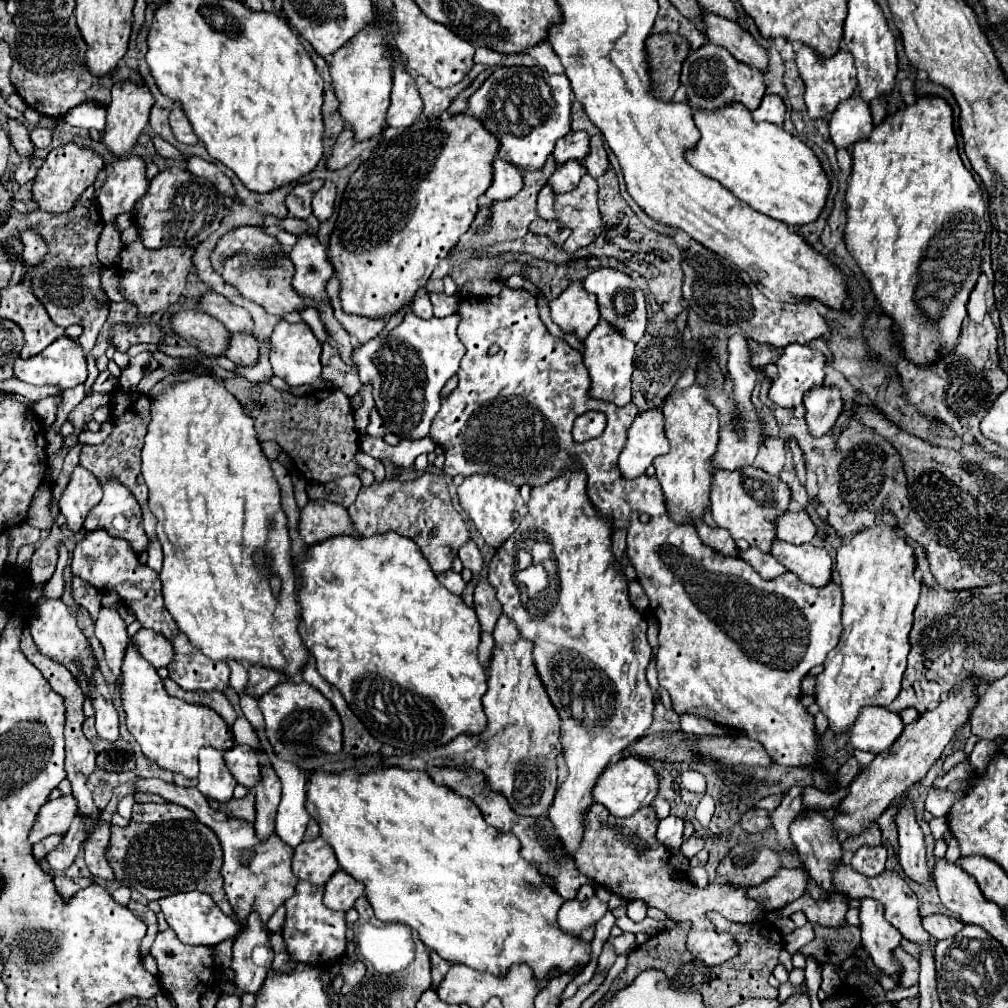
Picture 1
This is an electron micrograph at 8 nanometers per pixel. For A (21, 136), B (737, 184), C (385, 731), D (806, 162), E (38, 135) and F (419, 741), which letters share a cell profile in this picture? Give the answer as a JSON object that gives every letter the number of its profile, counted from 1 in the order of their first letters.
{"A":1,"B":2,"C":3,"D":2,"E":4,"F":3}

